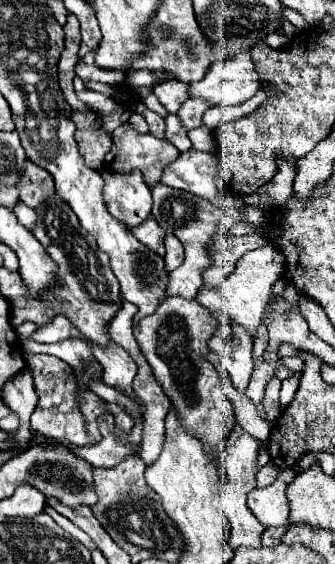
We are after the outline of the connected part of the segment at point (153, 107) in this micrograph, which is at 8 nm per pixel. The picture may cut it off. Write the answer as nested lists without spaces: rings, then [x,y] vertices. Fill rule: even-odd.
[[[150,93],[150,95],[144,99],[144,105],[146,105],[146,109],[150,109],[150,111],[158,113],[160,117],[166,117],[166,115],[168,115],[168,111],[162,107],[162,103],[156,99],[156,95],[154,95],[154,93]]]

